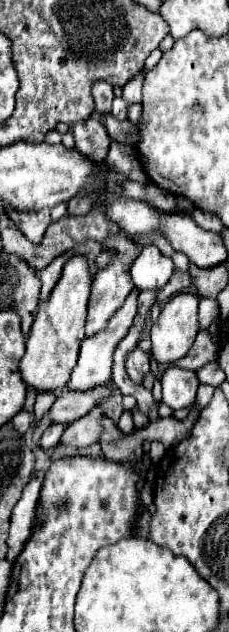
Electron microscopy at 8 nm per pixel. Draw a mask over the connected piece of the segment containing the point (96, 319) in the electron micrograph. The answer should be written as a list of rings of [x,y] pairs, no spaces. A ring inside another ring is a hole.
[[[118,233],[116,237],[104,241],[104,247],[106,247],[106,249],[108,249],[108,247],[116,247],[116,249],[120,251],[120,255],[118,255],[108,267],[104,267],[102,271],[98,271],[98,273],[94,275],[92,293],[90,293],[90,301],[88,301],[86,337],[104,331],[106,325],[108,325],[108,321],[110,321],[110,317],[116,313],[116,309],[120,309],[120,305],[126,301],[128,293],[134,289],[134,285],[132,285],[132,281],[130,281],[130,275],[128,275],[128,267],[132,265],[132,261],[136,259],[136,255],[138,255],[140,251],[138,251],[136,245],[132,243],[132,239],[126,237],[126,235],[122,235],[122,233]]]

